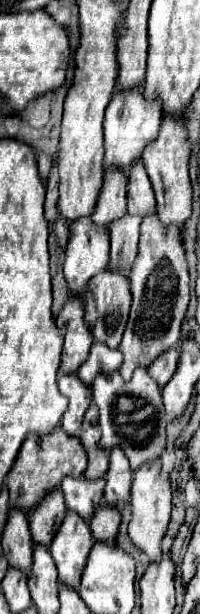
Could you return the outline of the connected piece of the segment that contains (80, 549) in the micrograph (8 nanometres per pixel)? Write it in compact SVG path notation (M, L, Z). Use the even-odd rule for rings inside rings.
M67 510L63 524L55 532L55 538L49 546L59 570L59 582L73 588L79 586L91 546L93 546L93 534L89 522L83 522L79 514Z

